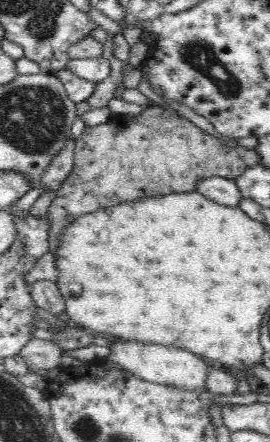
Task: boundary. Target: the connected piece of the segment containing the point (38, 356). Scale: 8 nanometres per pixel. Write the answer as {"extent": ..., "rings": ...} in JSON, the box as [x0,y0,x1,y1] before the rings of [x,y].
{"extent":[18,338,63,373],"rings":[[[31,338],[18,353],[30,370],[46,373],[60,367],[63,351],[55,341]]]}

